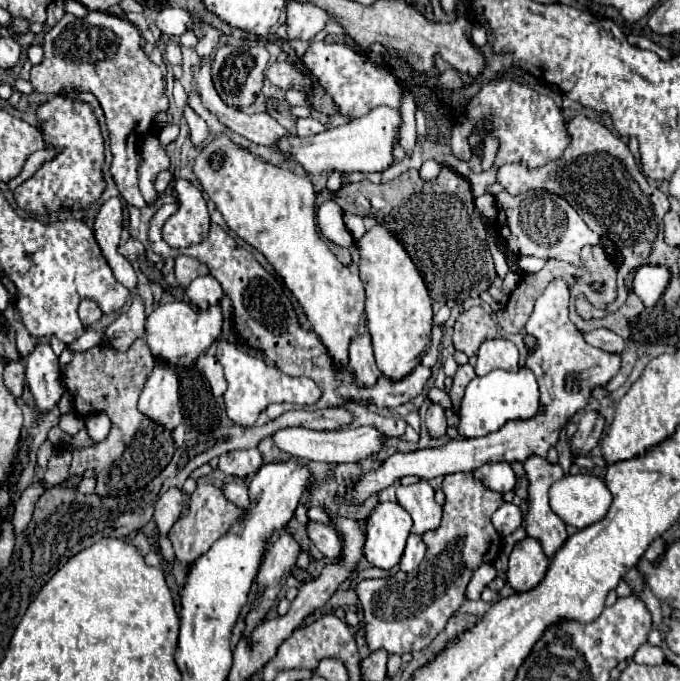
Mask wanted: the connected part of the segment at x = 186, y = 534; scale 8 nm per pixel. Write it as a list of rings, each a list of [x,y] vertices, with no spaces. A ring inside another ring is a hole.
[[[201,480],[195,488],[195,492],[191,494],[191,502],[189,502],[189,514],[179,518],[175,522],[175,526],[171,528],[169,532],[169,538],[173,542],[173,550],[175,550],[175,556],[181,560],[183,568],[187,568],[195,558],[199,558],[201,554],[205,554],[215,540],[219,540],[227,530],[229,526],[243,516],[243,510],[237,508],[233,502],[229,502],[221,488],[215,486],[215,484],[209,484],[207,480]]]

